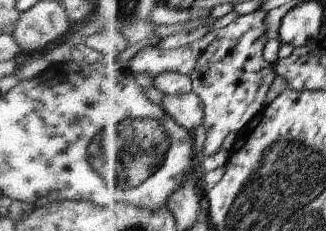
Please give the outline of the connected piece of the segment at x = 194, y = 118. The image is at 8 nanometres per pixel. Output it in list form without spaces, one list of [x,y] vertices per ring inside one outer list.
[[[195,91],[186,94],[164,96],[163,108],[181,125],[194,131],[205,123],[205,102]]]

